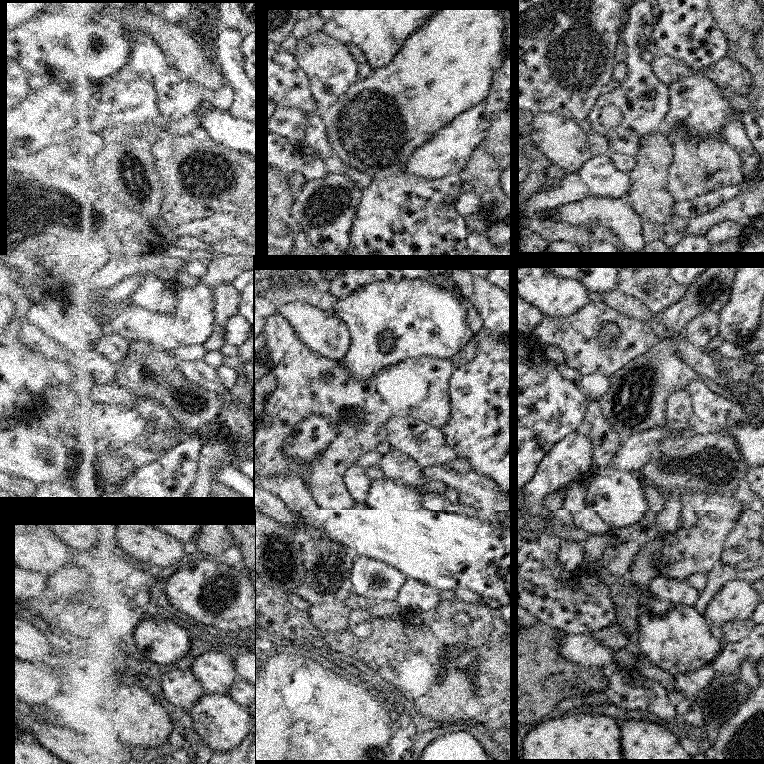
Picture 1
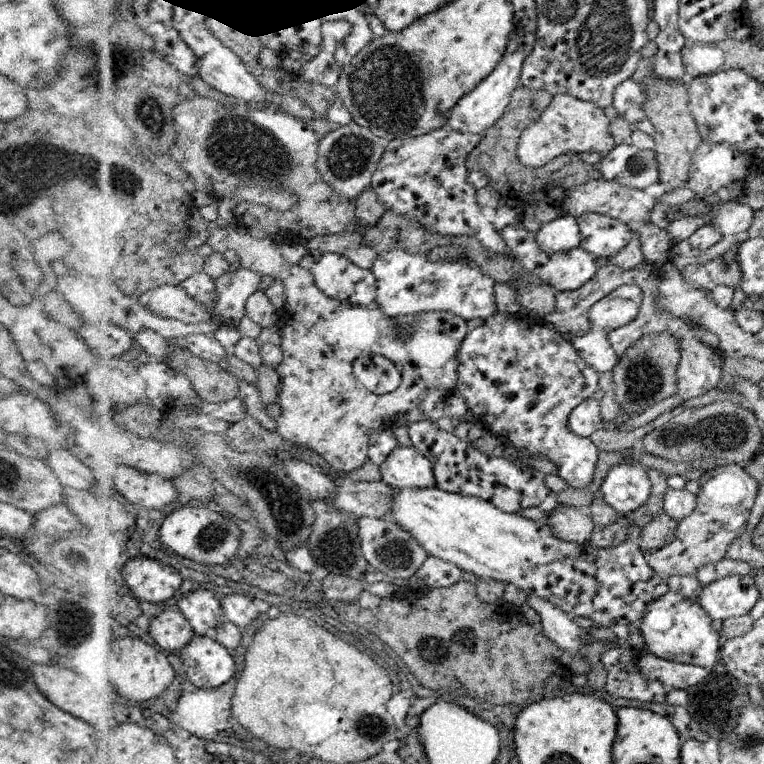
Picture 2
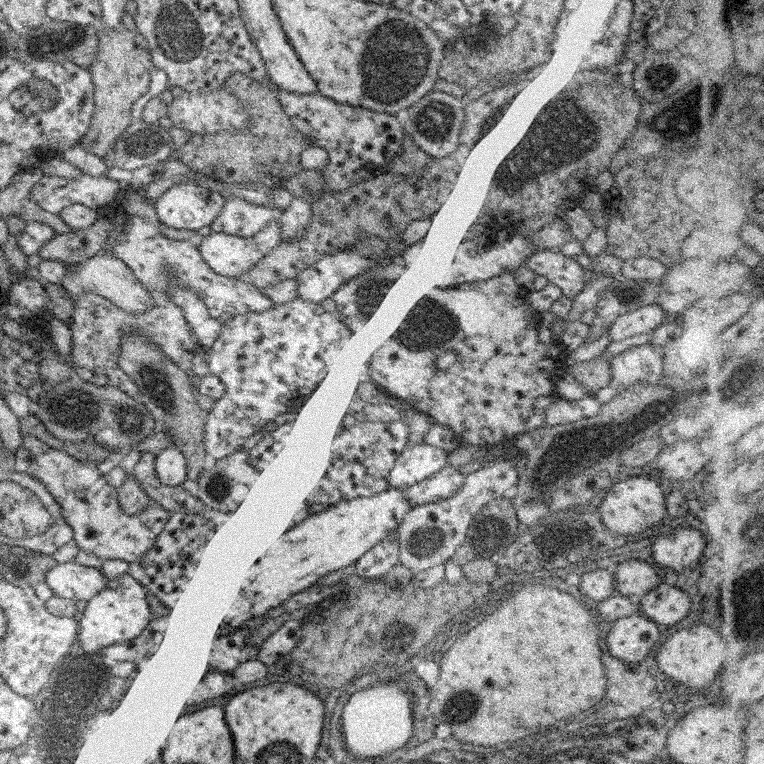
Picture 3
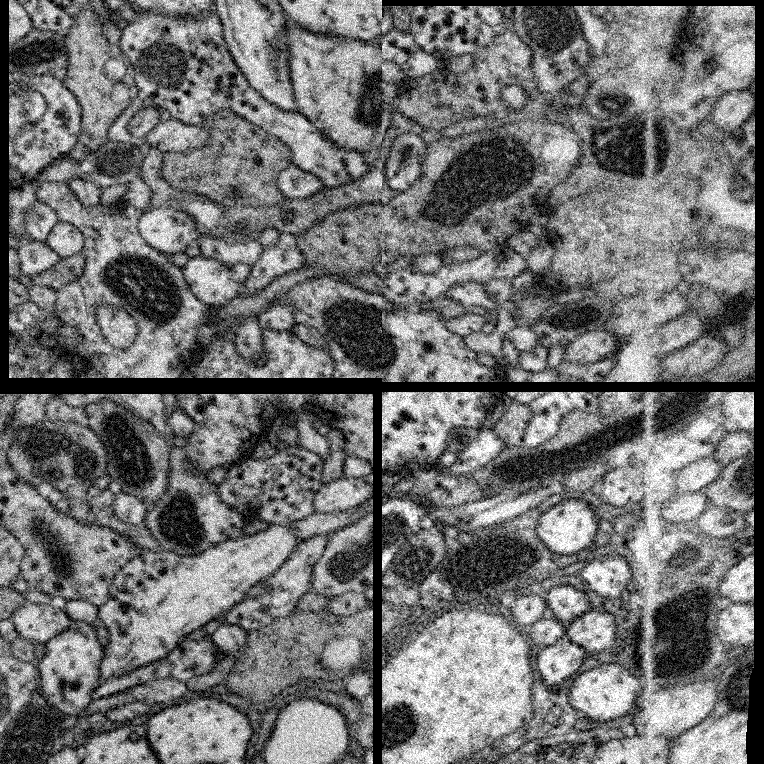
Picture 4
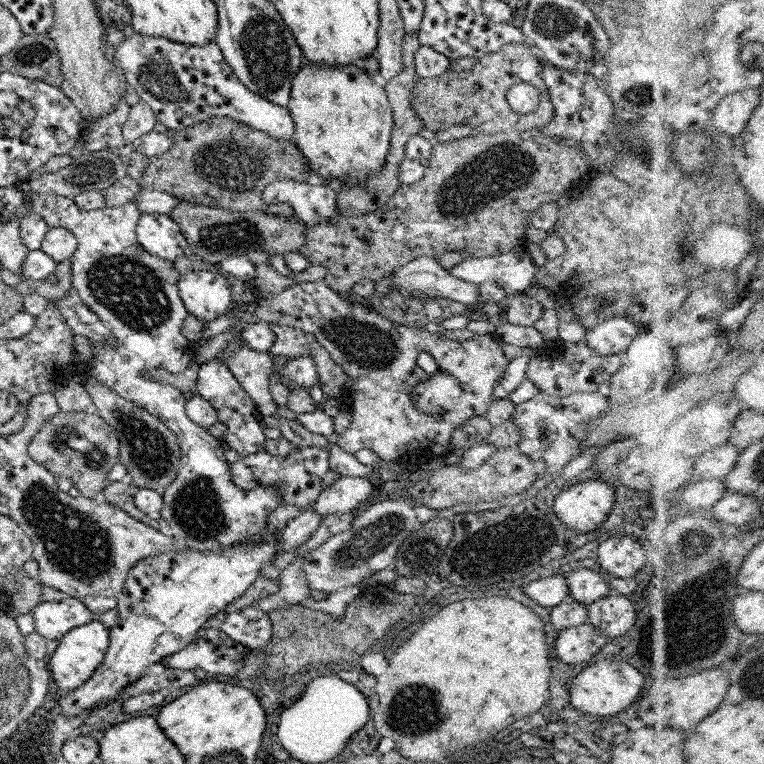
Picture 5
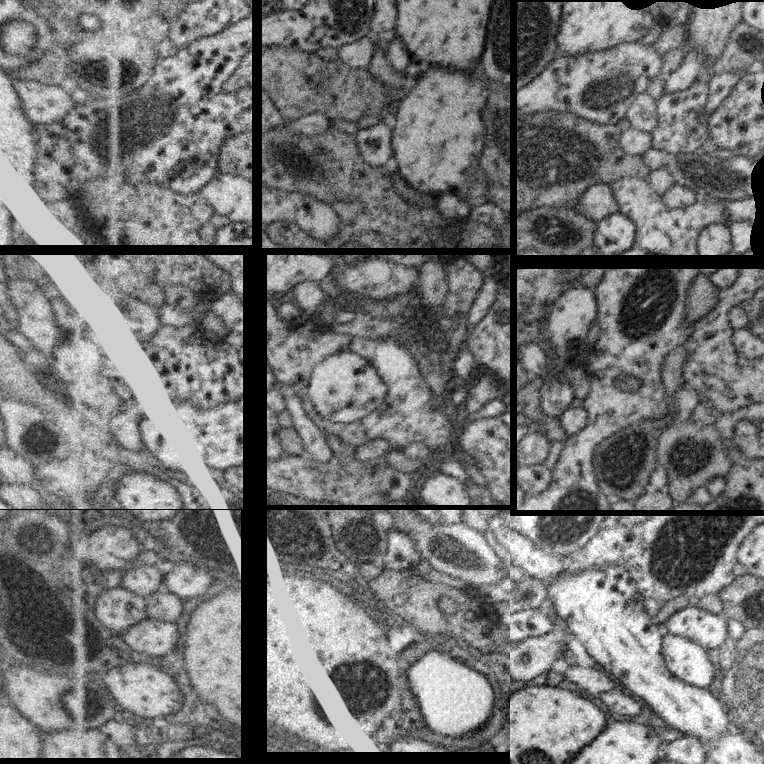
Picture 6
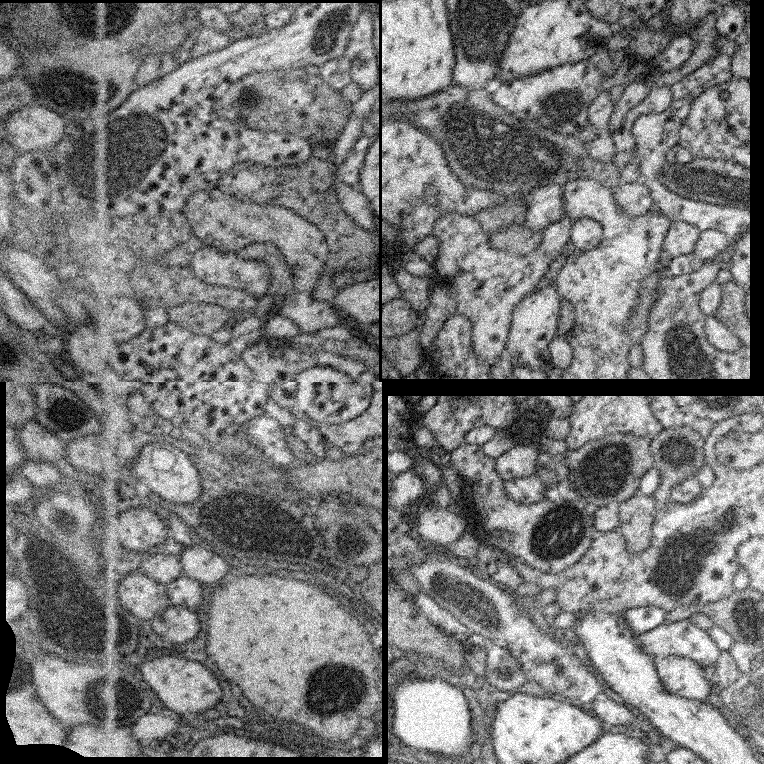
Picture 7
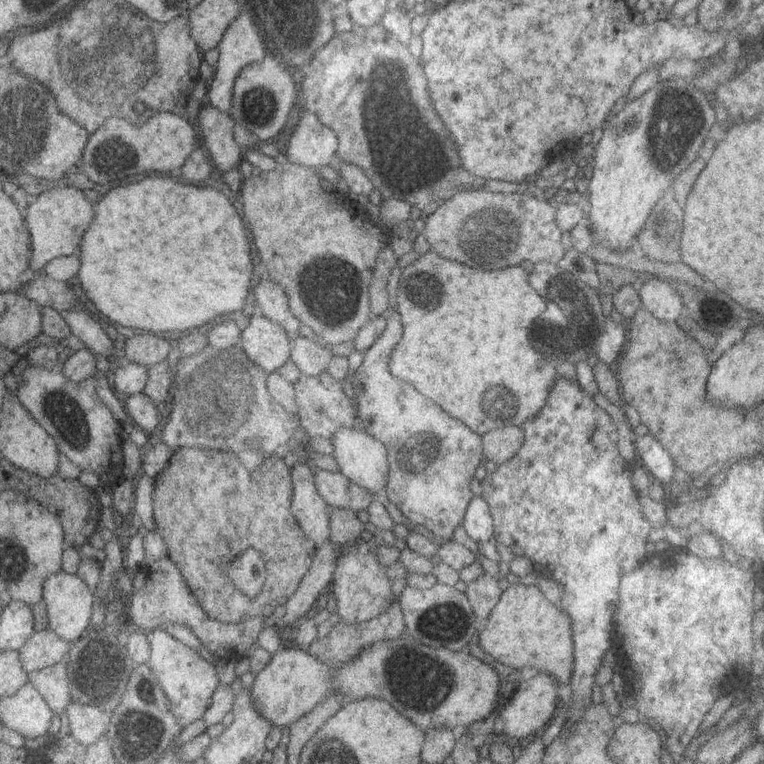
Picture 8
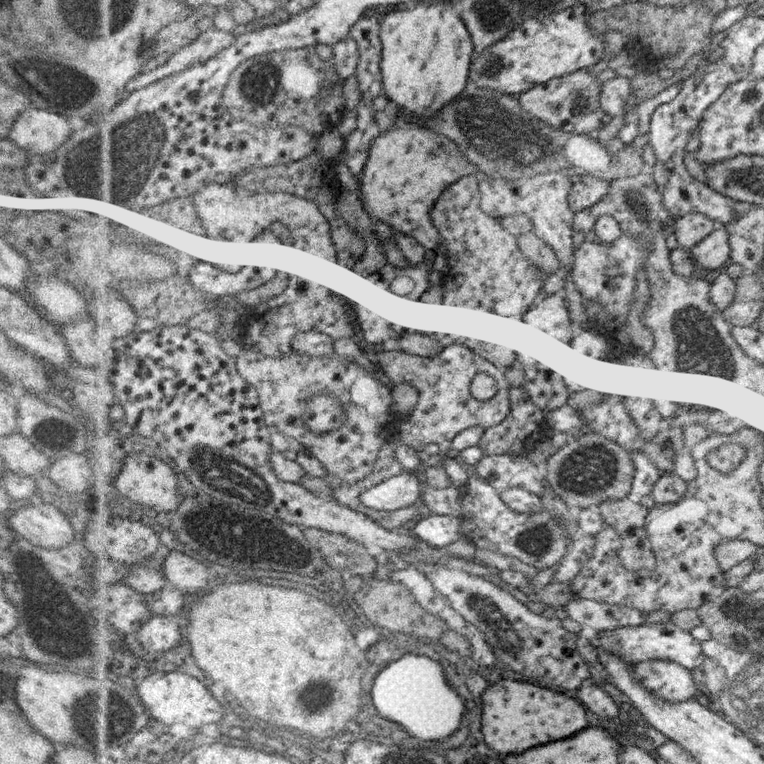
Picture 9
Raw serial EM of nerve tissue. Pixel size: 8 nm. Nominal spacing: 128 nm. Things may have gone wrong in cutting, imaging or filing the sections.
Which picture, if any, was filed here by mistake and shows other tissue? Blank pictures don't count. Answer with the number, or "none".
8

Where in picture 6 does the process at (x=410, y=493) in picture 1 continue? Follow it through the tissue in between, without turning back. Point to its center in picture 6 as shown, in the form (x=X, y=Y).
(x=444, y=494)

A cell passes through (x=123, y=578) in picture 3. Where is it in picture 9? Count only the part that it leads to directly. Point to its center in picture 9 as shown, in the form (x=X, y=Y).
(x=671, y=682)

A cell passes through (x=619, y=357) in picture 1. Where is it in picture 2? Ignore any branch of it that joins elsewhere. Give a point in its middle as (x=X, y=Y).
(x=701, y=367)

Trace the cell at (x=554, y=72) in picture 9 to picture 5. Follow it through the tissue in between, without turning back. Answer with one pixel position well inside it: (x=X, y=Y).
(x=174, y=2)

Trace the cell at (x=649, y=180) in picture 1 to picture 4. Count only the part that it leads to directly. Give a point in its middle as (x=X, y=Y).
(x=101, y=100)

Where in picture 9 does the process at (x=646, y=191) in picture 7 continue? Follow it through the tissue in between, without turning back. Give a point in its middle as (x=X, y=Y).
(x=695, y=354)

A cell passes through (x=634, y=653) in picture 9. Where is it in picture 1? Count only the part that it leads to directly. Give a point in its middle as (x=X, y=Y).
(x=737, y=601)

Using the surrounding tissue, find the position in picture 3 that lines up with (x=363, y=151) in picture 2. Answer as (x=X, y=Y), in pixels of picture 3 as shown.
(x=424, y=119)

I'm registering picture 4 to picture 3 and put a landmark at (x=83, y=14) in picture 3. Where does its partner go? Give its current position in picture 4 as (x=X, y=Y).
(x=64, y=26)

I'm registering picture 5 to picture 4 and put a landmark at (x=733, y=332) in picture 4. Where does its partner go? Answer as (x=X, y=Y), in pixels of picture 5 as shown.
(x=743, y=327)

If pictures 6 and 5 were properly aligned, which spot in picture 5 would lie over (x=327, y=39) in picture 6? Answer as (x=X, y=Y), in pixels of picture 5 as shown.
(x=457, y=54)

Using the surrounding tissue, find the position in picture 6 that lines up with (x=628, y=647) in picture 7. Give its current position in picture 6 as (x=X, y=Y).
(x=627, y=636)

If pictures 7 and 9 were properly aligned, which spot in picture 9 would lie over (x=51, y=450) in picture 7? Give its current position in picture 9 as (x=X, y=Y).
(x=42, y=471)

